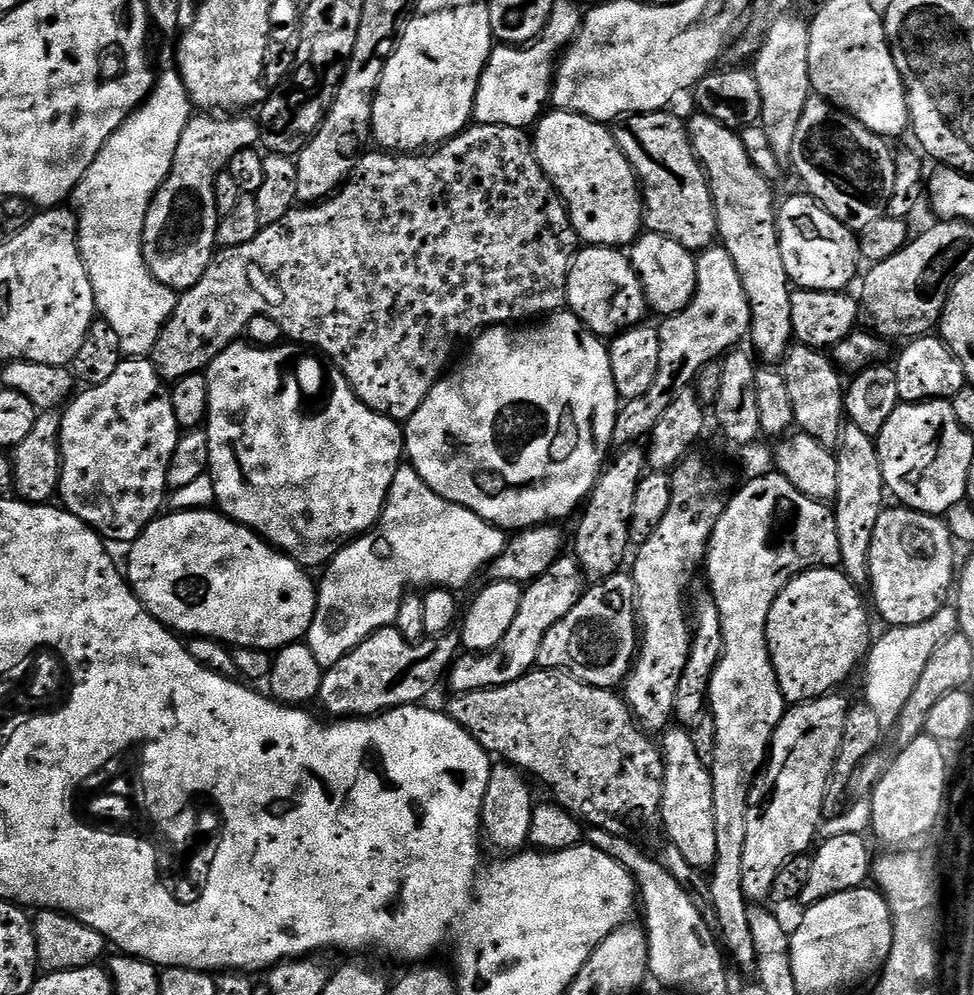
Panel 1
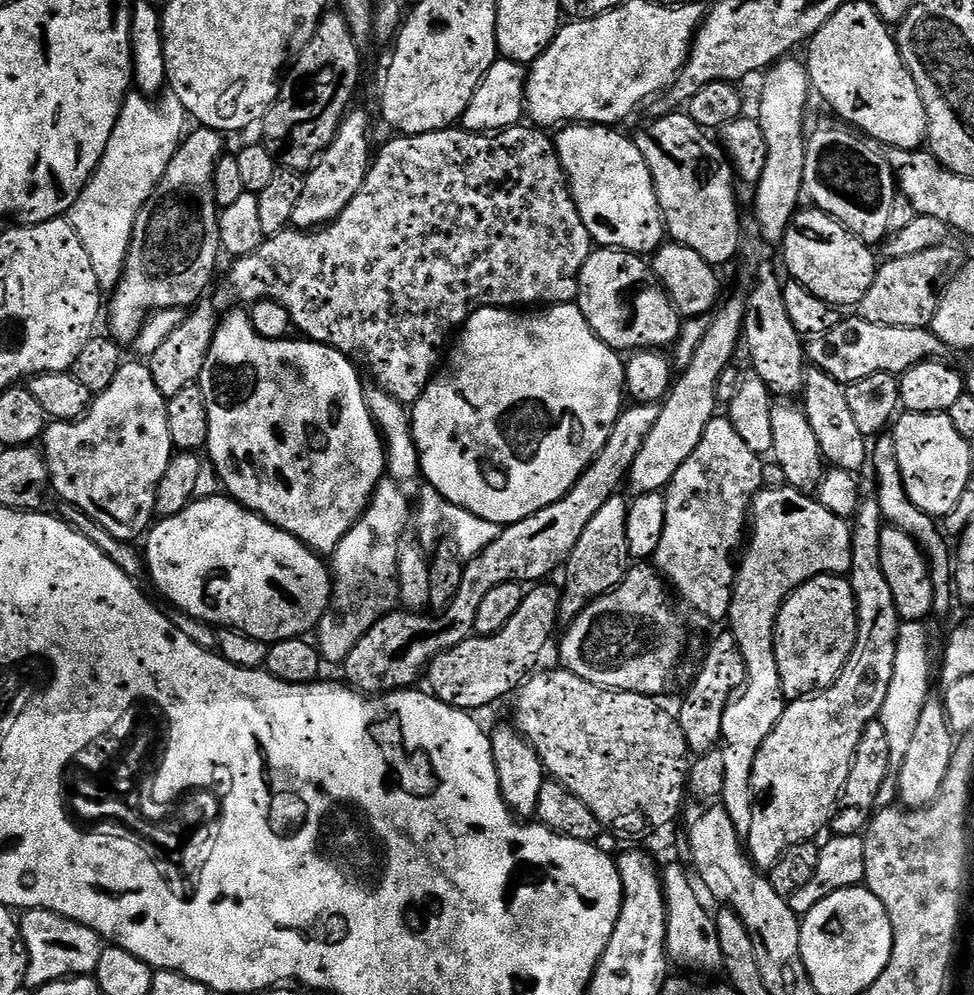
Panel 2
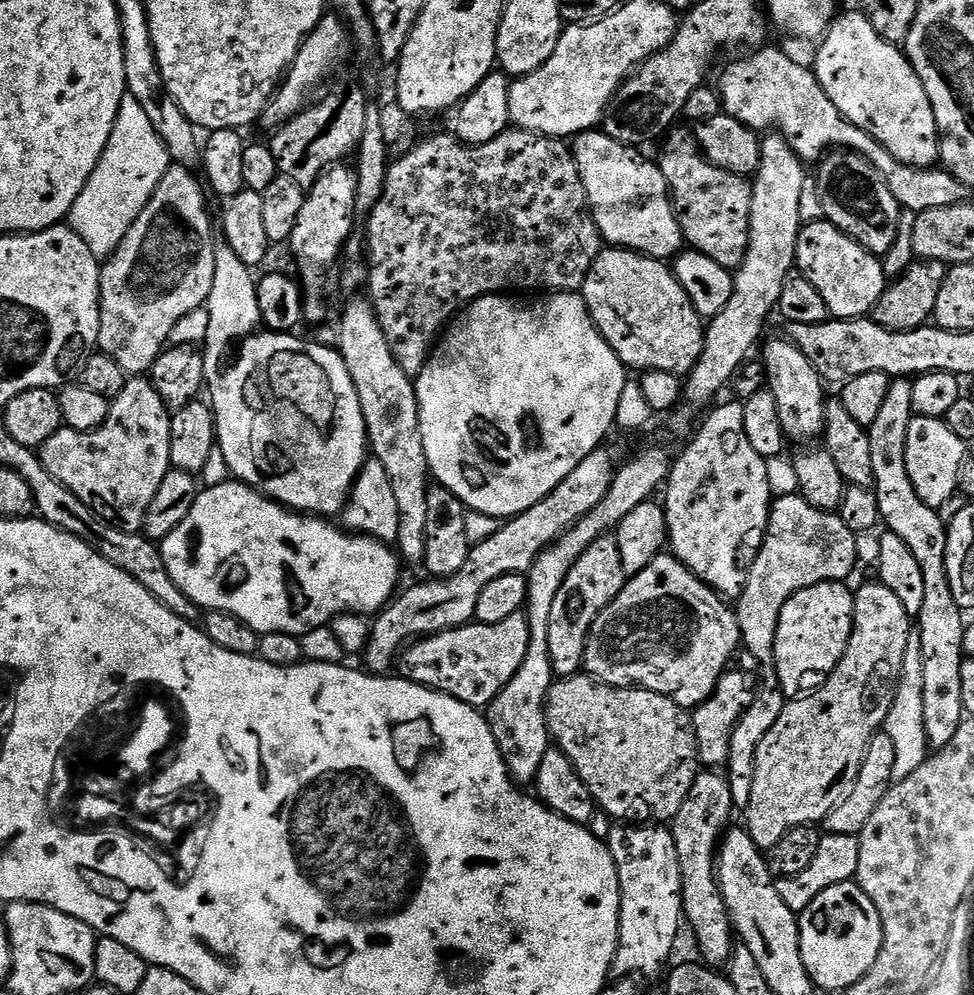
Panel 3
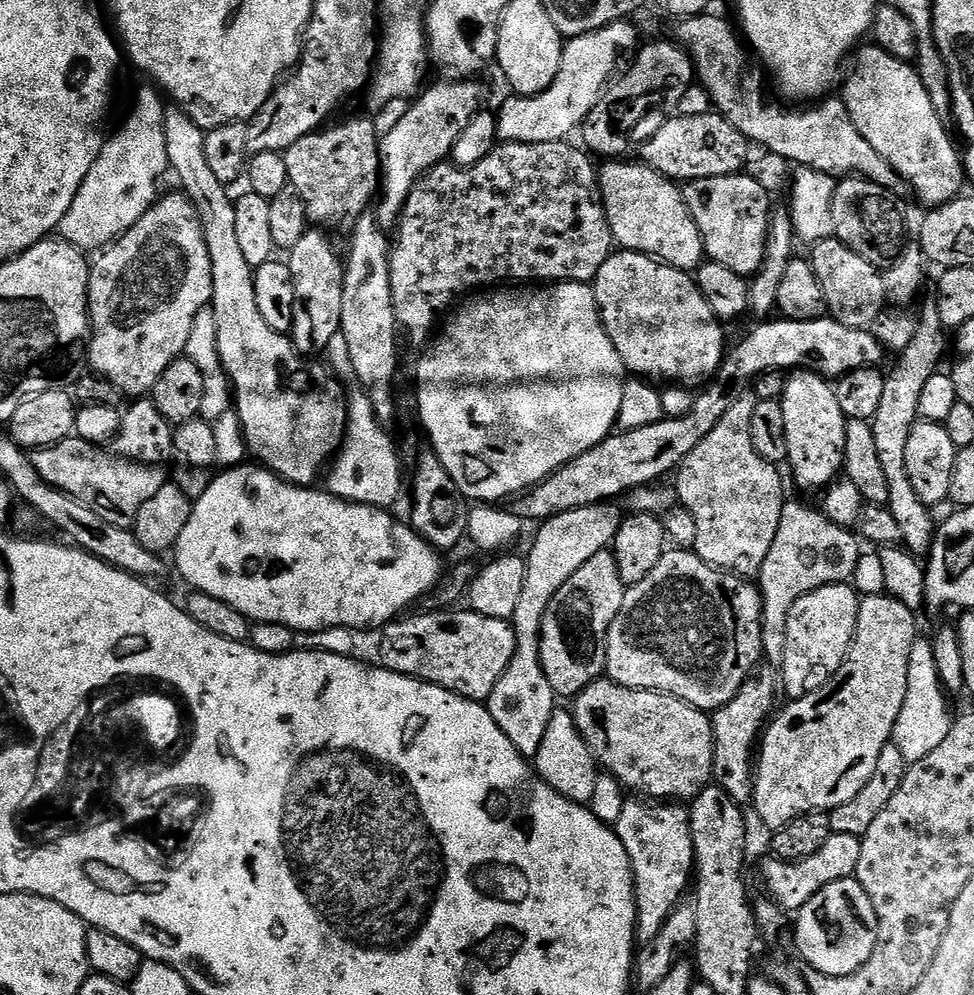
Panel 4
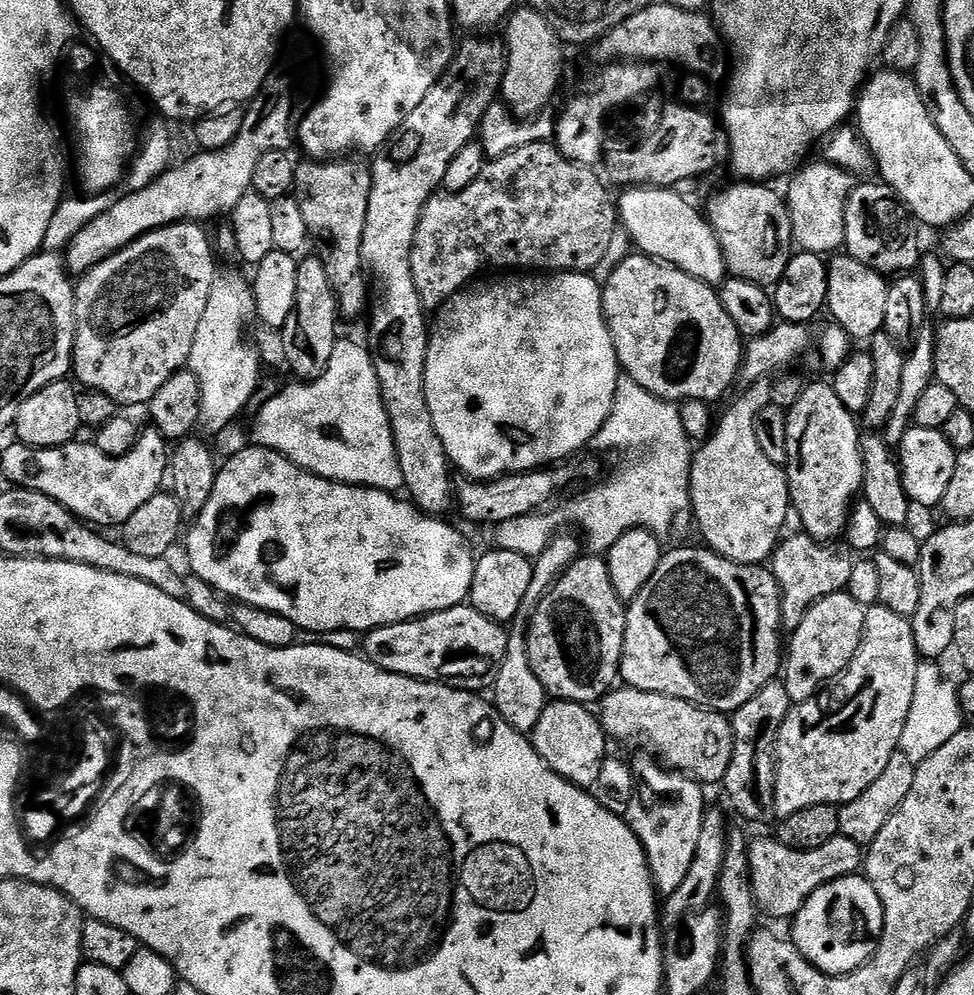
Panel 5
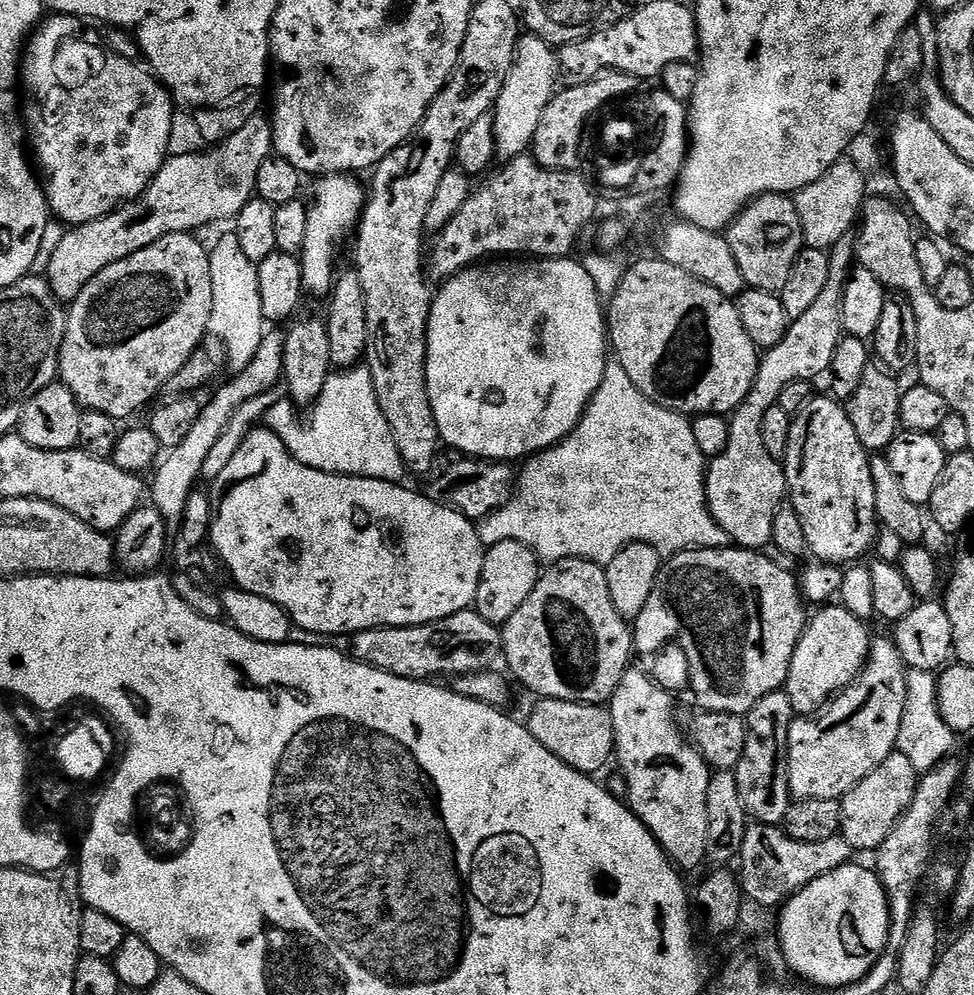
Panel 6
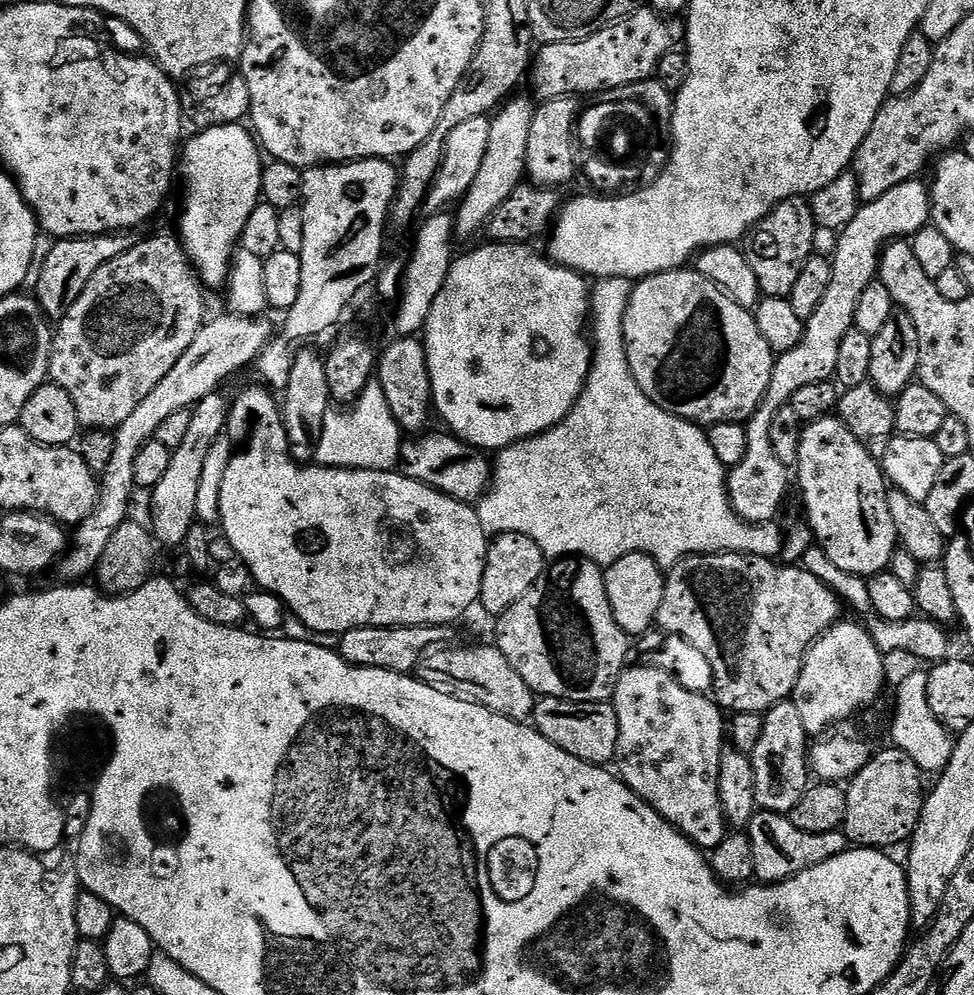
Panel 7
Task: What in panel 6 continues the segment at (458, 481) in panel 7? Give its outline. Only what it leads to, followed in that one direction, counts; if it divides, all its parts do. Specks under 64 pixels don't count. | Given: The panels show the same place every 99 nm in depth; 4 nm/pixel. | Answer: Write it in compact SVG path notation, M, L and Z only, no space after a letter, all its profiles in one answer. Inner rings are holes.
M444 450L436 457L431 470L426 473L428 480L422 485L423 491L434 502L445 504L455 512L463 512L467 520L479 522L496 512L516 491L517 469L502 460L480 460L465 452ZM513 468L513 469L512 469Z

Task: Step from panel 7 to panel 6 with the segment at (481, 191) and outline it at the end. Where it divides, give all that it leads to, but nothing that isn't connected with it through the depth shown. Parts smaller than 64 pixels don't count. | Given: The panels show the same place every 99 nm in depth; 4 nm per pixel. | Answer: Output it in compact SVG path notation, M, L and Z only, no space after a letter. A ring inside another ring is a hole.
M531 34L521 35L516 47L516 57L510 66L510 74L506 74L506 82L502 86L502 94L498 94L496 106L491 113L494 122L494 138L496 139L496 154L501 161L507 162L525 155L534 142L534 134L538 134L538 122L542 122L542 113L550 106L552 97L558 91L556 79L561 79L560 57L557 49L542 38Z

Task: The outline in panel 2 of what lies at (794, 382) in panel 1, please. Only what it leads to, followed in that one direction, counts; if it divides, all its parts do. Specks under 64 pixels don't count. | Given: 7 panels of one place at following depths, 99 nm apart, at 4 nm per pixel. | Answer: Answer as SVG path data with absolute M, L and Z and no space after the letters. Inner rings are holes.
M814 367L807 369L802 393L802 409L814 430L821 448L821 454L832 468L841 468L853 474L860 474L870 460L870 444L858 430L858 422L850 411L850 401L846 399L846 387L838 383L830 374Z

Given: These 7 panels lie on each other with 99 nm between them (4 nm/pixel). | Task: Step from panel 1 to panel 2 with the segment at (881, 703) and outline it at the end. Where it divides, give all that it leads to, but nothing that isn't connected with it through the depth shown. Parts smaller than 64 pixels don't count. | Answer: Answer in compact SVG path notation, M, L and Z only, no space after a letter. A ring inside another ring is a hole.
M904 622L900 625L898 636L898 654L894 660L894 678L890 680L890 690L886 694L886 702L882 702L882 710L878 719L886 730L886 738L890 742L890 762L893 769L899 770L906 758L906 750L910 750L910 741L914 738L914 729L918 727L918 718L922 718L922 706L930 699L928 687L934 680L934 660L928 653L928 627L924 622Z

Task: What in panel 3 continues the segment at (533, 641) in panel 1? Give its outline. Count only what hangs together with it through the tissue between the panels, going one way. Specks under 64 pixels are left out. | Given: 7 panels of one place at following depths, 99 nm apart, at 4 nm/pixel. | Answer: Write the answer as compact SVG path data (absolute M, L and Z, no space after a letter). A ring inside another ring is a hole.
M518 611L502 622L463 624L460 628L447 628L445 632L435 632L433 636L411 641L398 657L398 672L400 668L399 675L403 679L412 680L423 688L432 688L450 698L458 698L458 702L469 704L471 708L484 710L506 686L506 682L518 674L518 666L522 666L522 658L526 658L526 646L530 646L528 617L523 611Z

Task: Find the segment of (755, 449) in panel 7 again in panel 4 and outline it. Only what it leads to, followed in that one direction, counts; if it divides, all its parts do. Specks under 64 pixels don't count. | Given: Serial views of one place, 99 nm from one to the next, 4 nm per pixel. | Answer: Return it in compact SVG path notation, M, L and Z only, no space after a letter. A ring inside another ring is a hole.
M745 390L732 403L730 410L722 414L722 420L714 426L714 430L710 430L710 434L706 434L706 438L702 438L702 442L698 442L698 446L694 446L690 454L686 454L674 476L675 499L679 503L681 500L685 510L692 515L692 528L696 531L696 555L715 568L738 569L739 575L744 578L755 577L762 562L766 562L766 554L770 554L770 546L774 546L774 534L778 534L786 503L784 484L780 481L781 469L762 458L762 454L754 450L754 442L750 442L750 418L754 415L756 401L755 391Z

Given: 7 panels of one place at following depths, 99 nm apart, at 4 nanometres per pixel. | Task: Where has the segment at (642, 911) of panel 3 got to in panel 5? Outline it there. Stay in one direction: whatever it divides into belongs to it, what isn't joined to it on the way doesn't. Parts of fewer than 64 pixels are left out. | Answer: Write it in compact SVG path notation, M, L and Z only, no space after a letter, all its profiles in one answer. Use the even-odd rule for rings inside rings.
M643 755L630 764L635 788L626 819L646 850L657 893L667 898L674 894L674 890L678 890L678 886L682 886L694 862L694 854L698 851L698 838L702 835L706 811L705 789L689 773L678 772L657 762L651 755Z

